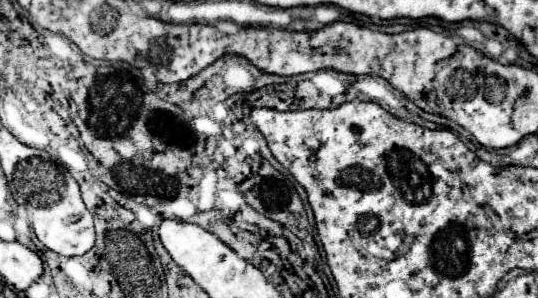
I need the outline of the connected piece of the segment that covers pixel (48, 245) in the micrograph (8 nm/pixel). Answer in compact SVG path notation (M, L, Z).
M67 175L67 183L63 183L63 195L59 195L55 203L47 203L47 207L39 207L39 203L27 203L27 211L31 215L31 225L35 229L35 235L45 245L45 249L51 249L65 257L73 257L73 255L85 255L95 245L93 217L81 199L77 181L71 175Z

